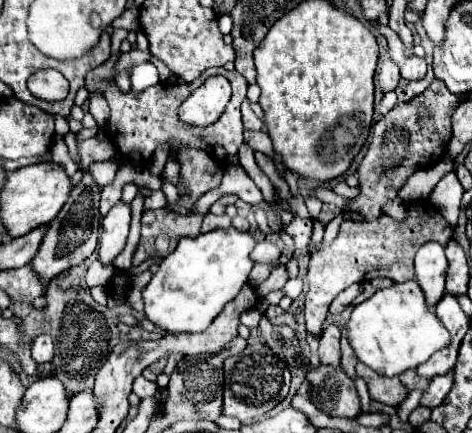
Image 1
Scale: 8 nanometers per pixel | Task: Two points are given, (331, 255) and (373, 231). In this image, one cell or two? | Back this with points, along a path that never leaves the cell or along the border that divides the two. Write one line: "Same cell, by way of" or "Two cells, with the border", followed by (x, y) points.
Same cell, by way of (352, 243)

